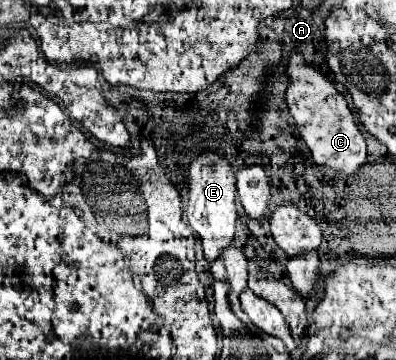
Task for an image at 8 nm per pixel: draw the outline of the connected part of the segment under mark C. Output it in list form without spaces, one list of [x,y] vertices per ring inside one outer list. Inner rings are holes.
[[[293,53],[287,65],[289,87],[287,87],[287,105],[295,119],[295,127],[317,165],[329,167],[337,173],[353,175],[367,159],[367,145],[365,137],[361,135],[353,111],[347,107],[345,97],[335,89],[333,81],[327,79],[317,69],[309,67],[299,53]]]

